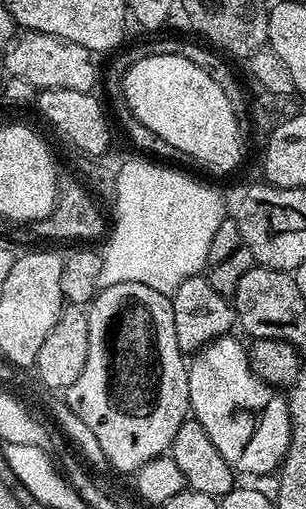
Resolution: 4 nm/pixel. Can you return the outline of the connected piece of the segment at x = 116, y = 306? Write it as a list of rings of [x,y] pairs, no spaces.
[[[149,284],[103,286],[86,311],[89,356],[85,356],[81,376],[67,386],[65,401],[97,436],[110,469],[131,476],[149,460],[164,457],[177,428],[188,421],[189,362],[177,344],[170,297],[149,288]]]

